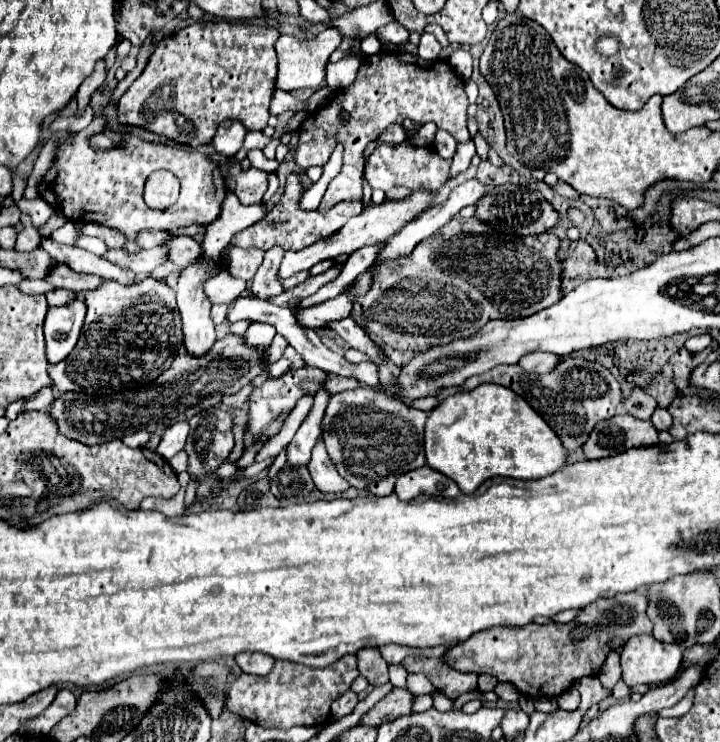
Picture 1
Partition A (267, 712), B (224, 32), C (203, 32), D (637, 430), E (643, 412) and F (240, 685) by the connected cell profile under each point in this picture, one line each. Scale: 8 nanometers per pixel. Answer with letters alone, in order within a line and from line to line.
A F
B C
D
E

